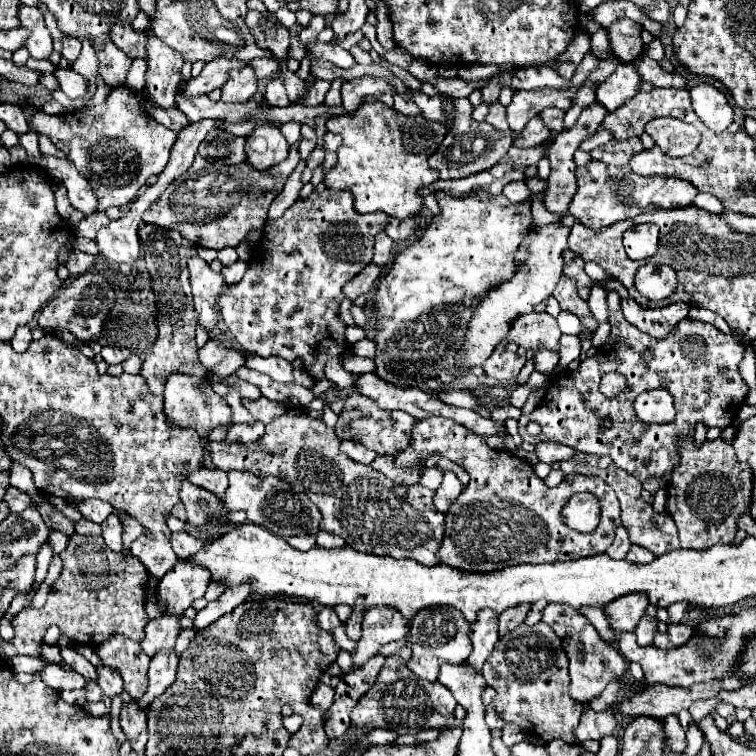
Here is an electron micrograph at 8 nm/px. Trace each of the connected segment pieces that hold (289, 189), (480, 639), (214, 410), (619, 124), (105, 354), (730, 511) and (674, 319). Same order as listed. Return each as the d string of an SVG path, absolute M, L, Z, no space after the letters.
M300 161L300 163L298 163L298 167L290 173L290 179L286 181L286 185L284 185L282 193L274 199L274 203L272 203L272 205L270 205L270 209L268 209L268 219L276 219L276 217L278 217L278 215L282 215L290 205L294 205L294 203L296 203L298 193L300 193L300 189L302 189L300 175L302 175L304 167L306 167L306 163L304 163L304 161Z
M482 611L478 615L478 623L470 625L470 635L474 643L474 651L468 657L468 665L482 673L484 661L494 653L494 645L498 641L498 615L490 615L490 611Z
M170 375L166 379L164 389L164 413L170 419L172 425L180 429L196 429L196 433L206 439L206 435L212 433L216 427L232 427L232 409L230 405L214 393L210 383L204 377L192 377L192 375Z
M654 89L650 93L638 93L634 99L628 99L628 103L622 105L618 111L608 113L606 119L604 119L604 127L608 131L614 131L616 139L626 139L626 137L634 136L640 137L644 133L648 121L652 121L656 117L674 117L689 124L700 121L698 115L692 109L692 101L690 101L688 89Z
M102 347L100 355L108 365L118 365L118 363L124 363L130 357L130 351L118 349L118 347Z
M692 439L682 441L682 463L672 471L668 483L668 505L666 511L674 519L684 549L706 549L714 543L732 543L736 535L736 519L748 511L750 503L750 467L742 467L734 455L734 447L722 439L706 441L702 447L694 447Z
M608 275L608 281L598 281L596 285L606 287L606 291L618 291L622 297L622 309L624 309L624 317L638 327L640 331L648 333L654 339L664 339L670 331L674 331L674 327L688 317L688 305L684 301L660 307L660 309L648 309L648 307L640 307L634 299L630 299L626 287L612 275Z

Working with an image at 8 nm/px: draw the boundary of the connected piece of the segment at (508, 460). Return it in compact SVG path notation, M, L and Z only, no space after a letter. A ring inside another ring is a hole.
M428 417L418 421L410 447L394 459L400 469L422 471L428 457L440 455L470 475L470 485L450 505L446 513L446 539L438 557L450 567L464 571L494 571L520 563L556 563L604 553L612 539L614 527L620 523L620 505L614 489L594 475L570 473L558 487L548 487L532 469L532 465L510 451L490 449L484 435L468 427L444 419ZM588 491L598 497L602 507L600 525L592 533L580 533L562 521L562 509L574 493Z

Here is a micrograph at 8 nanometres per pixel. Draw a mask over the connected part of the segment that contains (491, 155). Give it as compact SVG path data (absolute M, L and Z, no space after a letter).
M454 99L454 123L448 129L444 141L438 145L438 151L428 157L430 169L436 169L440 173L438 179L458 179L458 177L466 177L490 169L512 147L516 133L502 133L488 123L474 121L472 109L474 107L470 105L468 99Z

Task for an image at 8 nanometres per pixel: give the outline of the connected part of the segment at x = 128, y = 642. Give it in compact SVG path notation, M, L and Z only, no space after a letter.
M112 635L106 643L96 647L102 665L116 669L124 679L124 691L132 699L140 699L146 693L146 671L150 657L138 643L124 635Z

